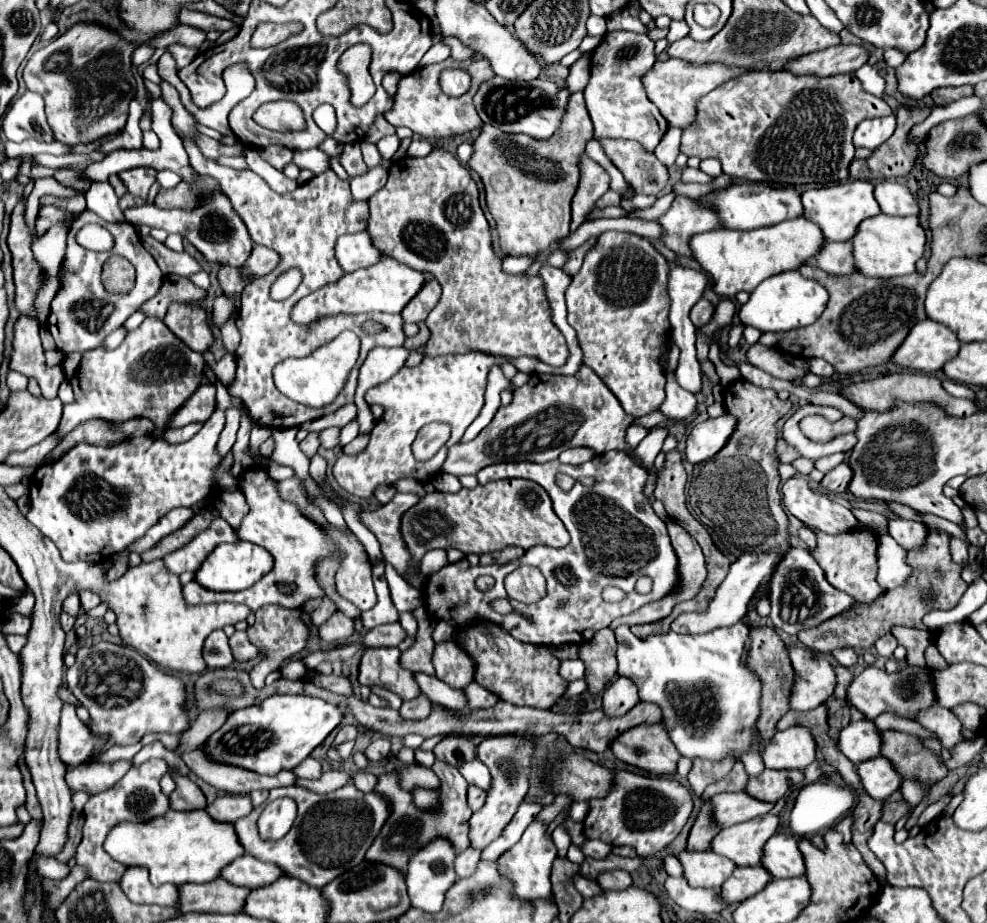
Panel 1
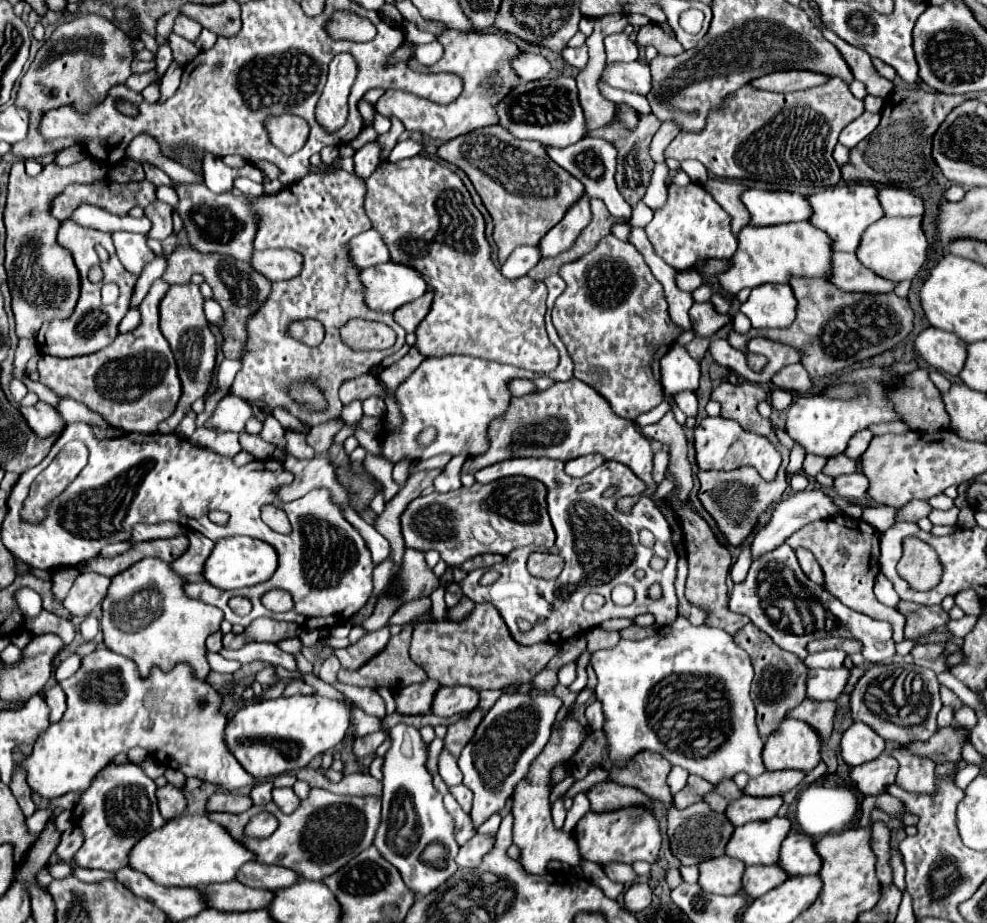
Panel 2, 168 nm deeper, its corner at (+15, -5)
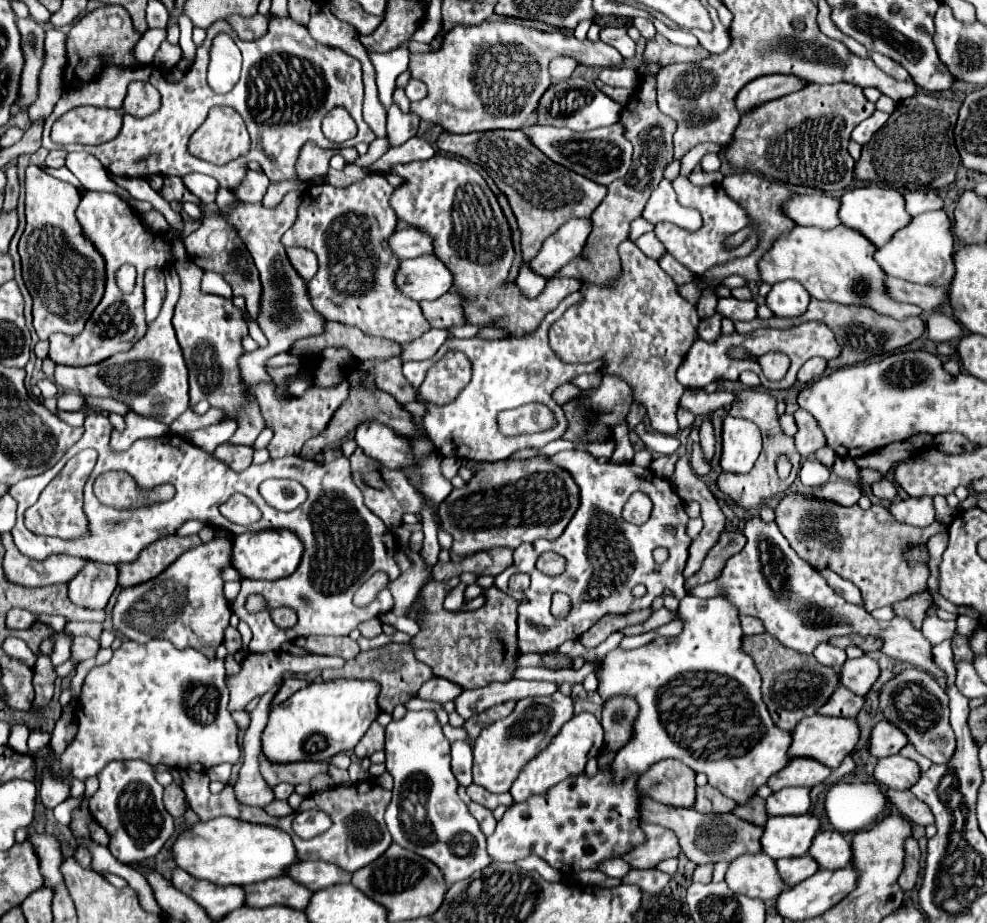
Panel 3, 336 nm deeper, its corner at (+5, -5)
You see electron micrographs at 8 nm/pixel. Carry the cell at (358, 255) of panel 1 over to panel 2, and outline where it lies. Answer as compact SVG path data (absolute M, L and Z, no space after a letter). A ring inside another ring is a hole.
M369 229L361 235L357 235L355 239L351 239L349 255L351 255L353 263L357 263L357 267L361 267L361 269L373 267L373 265L379 265L379 263L385 263L391 259L383 237L375 229Z

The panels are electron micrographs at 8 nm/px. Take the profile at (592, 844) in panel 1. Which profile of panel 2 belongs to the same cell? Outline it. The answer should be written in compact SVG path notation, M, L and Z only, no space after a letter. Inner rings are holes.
M611 863L609 867L605 867L605 873L609 875L609 879L611 881L615 881L615 883L635 883L635 879L637 879L637 873L633 871L633 867L631 865L621 865L621 863Z

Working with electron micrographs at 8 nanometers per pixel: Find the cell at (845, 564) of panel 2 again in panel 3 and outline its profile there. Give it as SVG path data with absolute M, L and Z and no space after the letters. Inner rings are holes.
M797 493L783 497L775 509L775 515L775 523L797 551L797 555L809 565L829 567L839 577L857 585L863 595L863 607L867 611L893 605L895 601L927 589L929 569L923 565L909 565L903 559L903 547L909 543L927 543L931 535L945 531L945 527L937 521L923 529L897 523L881 505L873 505L865 511L859 505L841 507L829 501L811 501L807 495Z

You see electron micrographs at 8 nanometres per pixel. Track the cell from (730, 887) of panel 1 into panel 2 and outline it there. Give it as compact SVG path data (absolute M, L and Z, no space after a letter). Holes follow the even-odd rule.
M751 865L743 875L743 891L755 899L779 887L789 875L779 865Z

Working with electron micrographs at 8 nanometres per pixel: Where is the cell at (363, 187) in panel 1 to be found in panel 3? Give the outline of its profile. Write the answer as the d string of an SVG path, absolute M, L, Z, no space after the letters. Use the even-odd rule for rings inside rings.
M393 105L387 113L387 141L389 147L399 147L411 137L417 135L419 117L413 113L401 113L397 105Z

